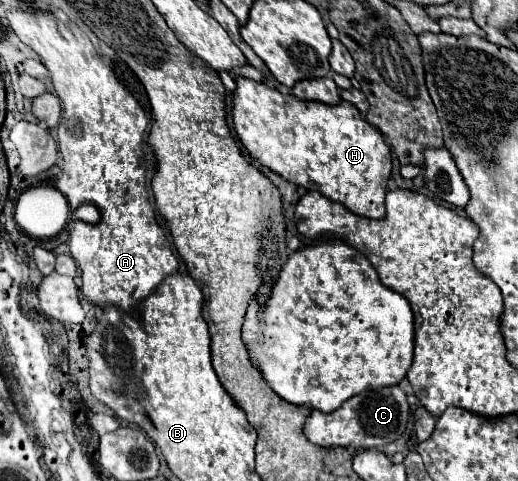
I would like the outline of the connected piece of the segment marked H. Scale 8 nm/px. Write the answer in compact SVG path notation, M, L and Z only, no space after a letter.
M235 78L237 90L233 92L233 126L237 138L245 150L257 158L263 166L281 174L285 180L303 186L307 190L319 190L333 202L341 202L347 210L365 218L385 216L385 192L387 180L391 176L391 152L385 144L381 132L365 122L353 104L339 102L335 106L299 100L291 94L281 94L269 88L265 82L255 82L249 78Z

